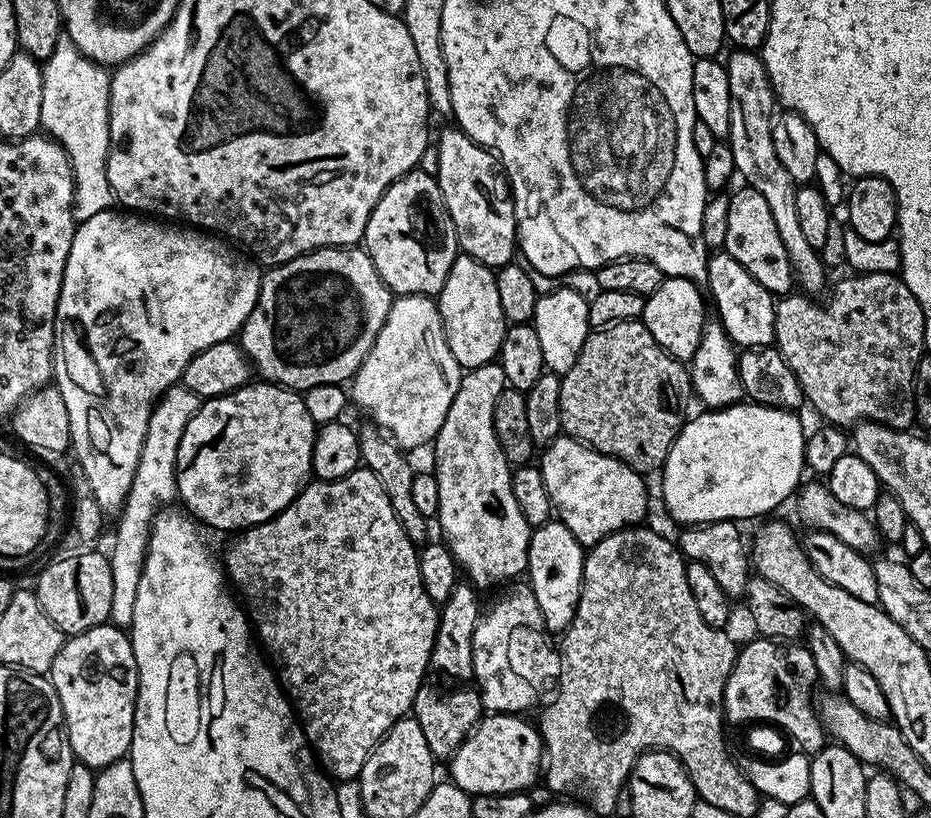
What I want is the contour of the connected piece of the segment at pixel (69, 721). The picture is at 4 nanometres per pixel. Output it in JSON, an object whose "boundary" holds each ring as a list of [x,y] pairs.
{"boundary":[[[109,622],[79,632],[76,636],[68,636],[60,648],[58,658],[54,658],[50,679],[62,706],[64,731],[68,733],[73,757],[93,770],[110,766],[115,760],[125,759],[132,747],[136,695],[140,689],[138,666],[129,633]]]}

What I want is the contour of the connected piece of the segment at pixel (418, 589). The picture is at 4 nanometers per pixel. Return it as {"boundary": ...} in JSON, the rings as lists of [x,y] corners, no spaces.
{"boundary":[[[363,466],[355,468],[350,474],[337,480],[316,480],[305,484],[292,499],[292,503],[285,506],[277,516],[271,516],[266,522],[245,528],[237,536],[240,537],[237,538],[236,545],[229,550],[228,557],[223,557],[222,560],[227,579],[231,583],[232,580],[236,583],[235,591],[239,593],[242,600],[242,595],[244,595],[246,615],[263,651],[267,653],[274,665],[280,687],[291,700],[293,709],[304,729],[304,736],[312,745],[313,753],[322,765],[323,771],[340,782],[356,780],[366,758],[379,740],[384,737],[386,730],[390,730],[394,722],[398,722],[411,713],[414,698],[421,684],[426,680],[424,671],[429,671],[432,662],[432,647],[438,630],[440,614],[437,601],[432,600],[430,594],[426,594],[424,589],[417,545],[412,543],[406,530],[402,530],[394,506],[390,506],[390,498],[386,498],[386,490],[382,490],[382,482],[378,482],[376,475]]]}

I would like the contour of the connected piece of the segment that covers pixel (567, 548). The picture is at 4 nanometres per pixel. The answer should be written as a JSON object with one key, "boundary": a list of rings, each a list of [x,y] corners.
{"boundary":[[[553,518],[548,523],[531,529],[528,537],[526,580],[538,600],[544,628],[549,633],[563,634],[574,618],[584,573],[585,551],[585,545],[579,544],[574,534],[570,534],[570,530],[559,519]]]}

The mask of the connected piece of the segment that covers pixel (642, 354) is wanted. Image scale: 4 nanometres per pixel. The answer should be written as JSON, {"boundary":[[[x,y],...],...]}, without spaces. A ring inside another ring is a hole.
{"boundary":[[[643,319],[589,331],[582,354],[560,381],[563,435],[628,464],[638,473],[663,469],[672,443],[684,427],[684,407],[693,395],[692,377],[685,361],[675,360],[656,345]]]}

